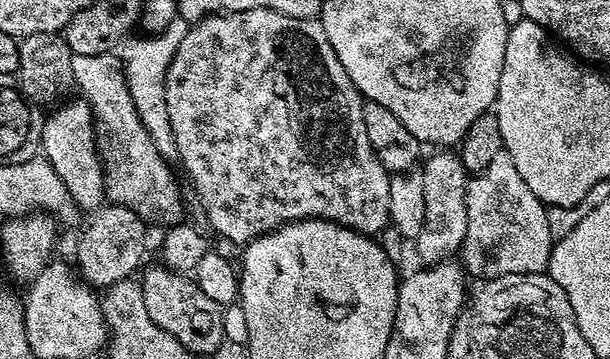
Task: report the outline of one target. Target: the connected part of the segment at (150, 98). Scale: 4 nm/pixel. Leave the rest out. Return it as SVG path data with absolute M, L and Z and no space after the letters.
M177 18L171 20L161 32L144 36L129 35L118 49L120 63L124 66L126 86L130 90L130 98L134 98L134 110L138 110L138 118L142 126L146 126L146 134L150 134L154 146L169 162L175 161L177 154L174 134L170 130L170 114L166 111L166 70L170 70L178 42L182 42L189 27L189 21Z

